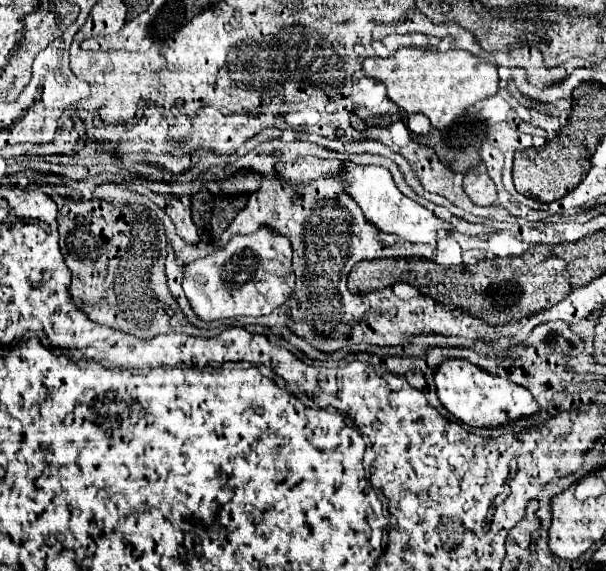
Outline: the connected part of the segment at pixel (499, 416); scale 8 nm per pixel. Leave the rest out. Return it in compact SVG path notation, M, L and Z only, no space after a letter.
M445 359L435 371L435 385L443 407L471 427L505 425L511 419L531 415L541 409L525 387L499 375L493 375L467 359Z

